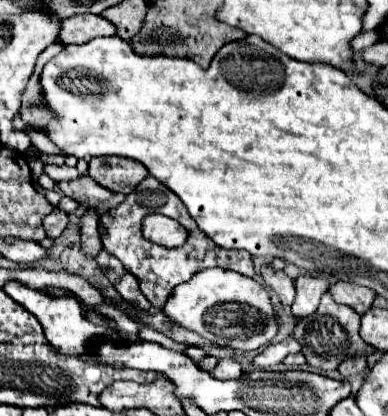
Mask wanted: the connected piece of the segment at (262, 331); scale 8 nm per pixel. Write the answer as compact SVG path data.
M217 267L203 269L187 283L175 287L163 311L181 327L235 351L257 351L259 347L269 345L279 329L269 291L251 277Z

